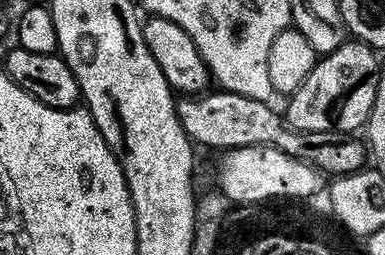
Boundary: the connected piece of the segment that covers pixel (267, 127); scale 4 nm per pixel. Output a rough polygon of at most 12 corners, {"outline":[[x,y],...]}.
{"outline":[[211,89],[175,104],[200,148],[269,146],[331,177],[364,170],[359,137],[293,131],[270,102]]}

